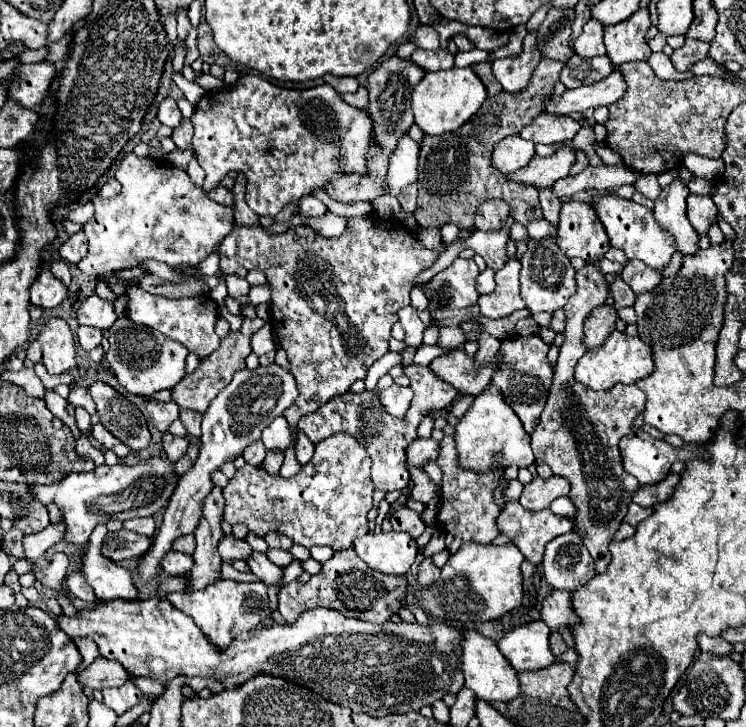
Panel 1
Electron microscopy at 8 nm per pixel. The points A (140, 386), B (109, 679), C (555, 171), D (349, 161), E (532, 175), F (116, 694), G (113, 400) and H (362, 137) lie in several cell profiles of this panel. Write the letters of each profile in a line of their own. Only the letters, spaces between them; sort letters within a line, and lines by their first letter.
A
B
C E
D H
F
G

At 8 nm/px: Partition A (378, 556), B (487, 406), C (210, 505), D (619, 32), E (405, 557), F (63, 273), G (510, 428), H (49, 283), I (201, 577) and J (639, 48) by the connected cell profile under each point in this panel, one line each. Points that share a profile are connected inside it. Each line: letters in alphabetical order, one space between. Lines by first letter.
A E
B G
C I
D J
F
H

